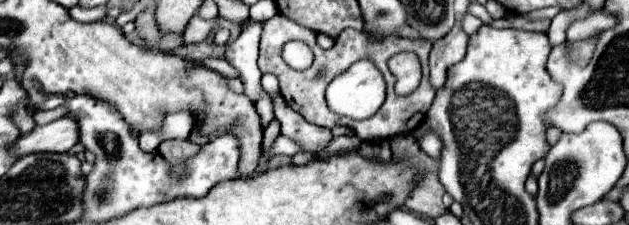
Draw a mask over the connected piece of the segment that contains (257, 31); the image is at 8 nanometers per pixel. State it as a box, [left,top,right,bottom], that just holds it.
[224,22,264,102]

